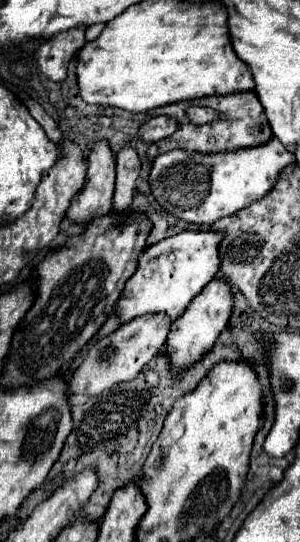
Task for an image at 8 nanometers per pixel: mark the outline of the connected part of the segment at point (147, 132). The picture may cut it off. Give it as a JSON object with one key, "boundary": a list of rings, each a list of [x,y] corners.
{"boundary":[[[153,117],[139,127],[139,137],[143,143],[157,143],[169,137],[175,129],[177,129],[177,121],[173,117]]]}

